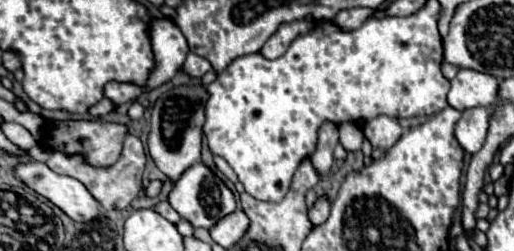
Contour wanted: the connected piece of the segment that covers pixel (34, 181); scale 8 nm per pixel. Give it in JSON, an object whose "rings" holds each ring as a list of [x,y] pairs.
{"rings":[[[26,161],[16,167],[16,177],[60,207],[72,221],[86,223],[102,213],[100,203],[92,197],[84,183],[74,177],[54,173],[46,163]]]}

